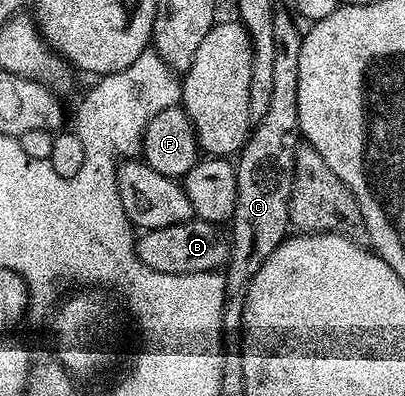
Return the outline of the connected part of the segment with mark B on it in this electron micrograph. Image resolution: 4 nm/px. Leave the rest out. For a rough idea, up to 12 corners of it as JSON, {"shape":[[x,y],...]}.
{"shape":[[212,221],[147,229],[138,258],[154,273],[212,273],[231,238]]}

